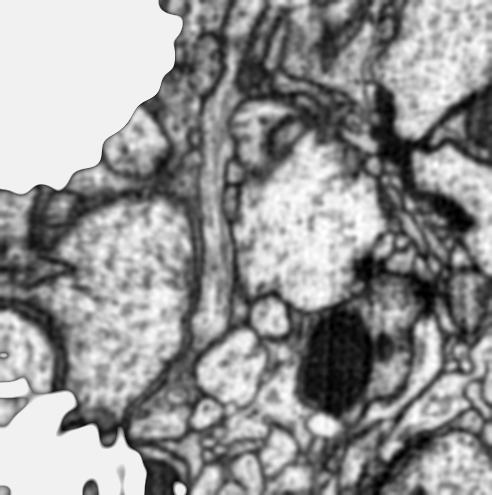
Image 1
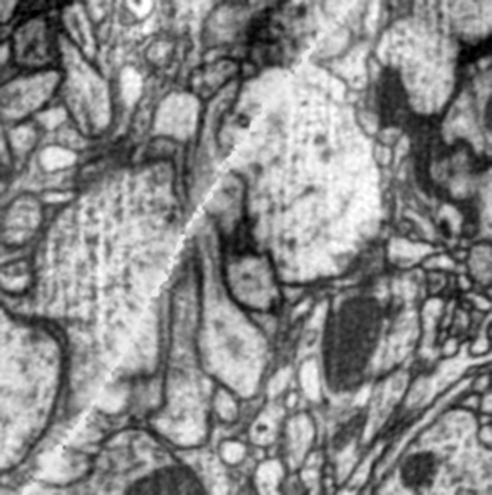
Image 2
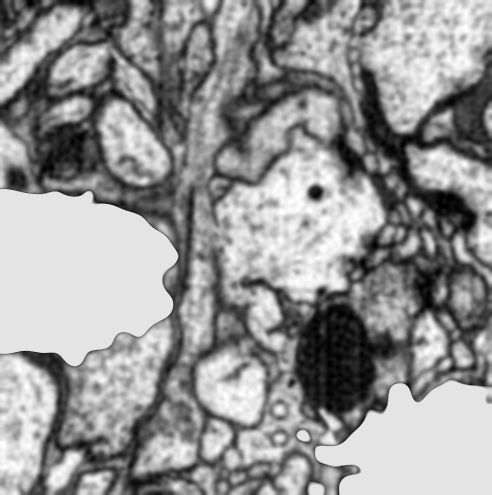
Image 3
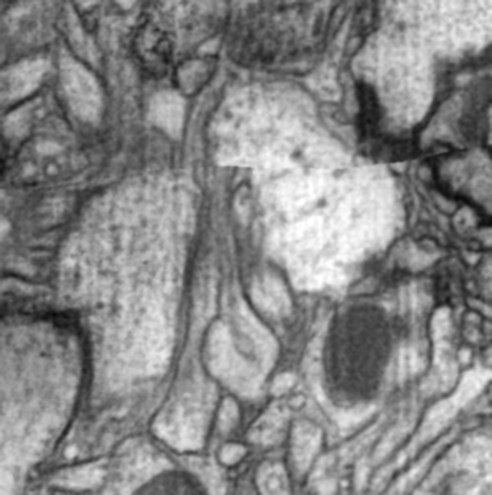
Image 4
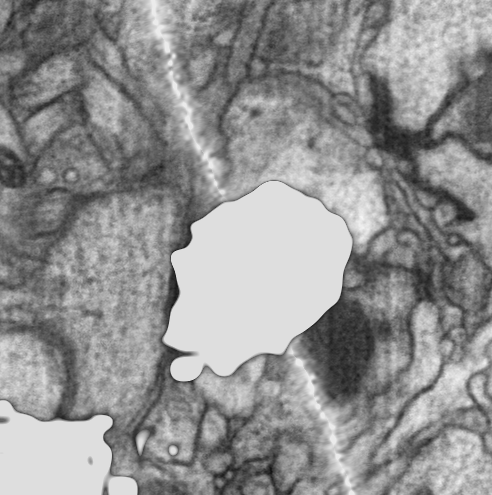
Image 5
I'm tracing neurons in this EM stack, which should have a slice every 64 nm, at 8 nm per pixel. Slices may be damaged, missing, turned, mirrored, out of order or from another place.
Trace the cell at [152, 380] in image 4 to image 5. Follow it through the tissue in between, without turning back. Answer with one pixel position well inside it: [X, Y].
[106, 285]

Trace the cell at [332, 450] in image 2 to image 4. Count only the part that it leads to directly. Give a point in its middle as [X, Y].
[363, 469]

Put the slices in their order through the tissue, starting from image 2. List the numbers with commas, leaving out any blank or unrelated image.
2, 4, 5, 1, 3

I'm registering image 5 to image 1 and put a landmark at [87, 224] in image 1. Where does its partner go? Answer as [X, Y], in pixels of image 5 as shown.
[84, 228]

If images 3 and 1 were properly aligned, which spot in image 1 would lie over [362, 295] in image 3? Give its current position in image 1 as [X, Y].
[365, 304]

